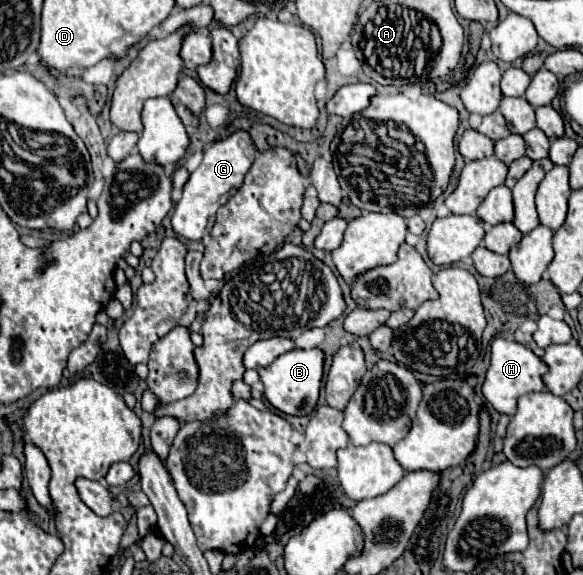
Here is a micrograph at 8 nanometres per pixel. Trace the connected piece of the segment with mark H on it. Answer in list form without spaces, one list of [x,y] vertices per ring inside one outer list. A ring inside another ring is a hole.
[[[496,337],[492,341],[492,355],[490,355],[490,367],[486,371],[486,381],[482,385],[482,393],[488,399],[488,403],[498,411],[506,415],[516,413],[516,401],[518,397],[532,393],[532,391],[544,391],[542,375],[548,371],[548,367],[542,363],[540,357],[536,357],[528,347],[516,343],[516,341],[506,341],[502,337]]]

